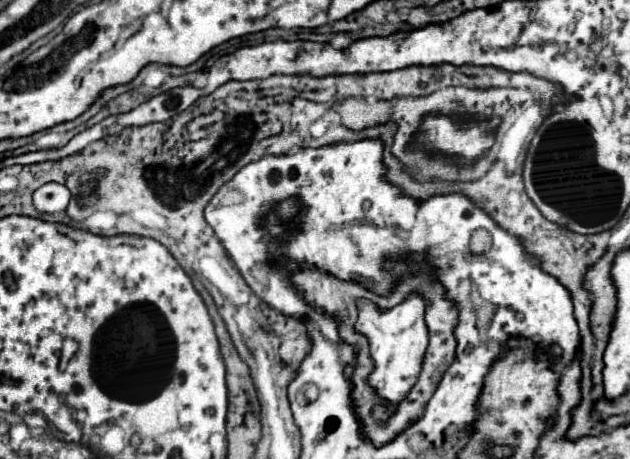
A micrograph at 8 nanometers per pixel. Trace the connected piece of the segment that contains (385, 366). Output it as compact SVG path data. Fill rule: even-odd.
M417 292L409 294L401 304L389 310L381 310L375 302L367 298L357 300L359 318L355 322L355 330L367 336L369 354L375 364L373 372L367 376L367 384L381 400L387 400L387 404L375 404L373 408L373 418L379 422L387 422L389 416L397 410L399 402L405 400L411 394L413 386L417 384L417 378L423 366L423 356L429 346L429 330L425 324L427 304L429 302Z

